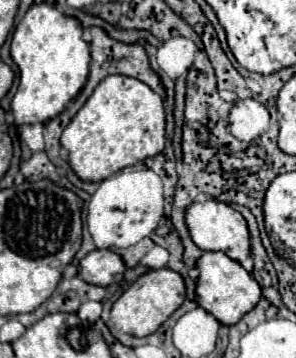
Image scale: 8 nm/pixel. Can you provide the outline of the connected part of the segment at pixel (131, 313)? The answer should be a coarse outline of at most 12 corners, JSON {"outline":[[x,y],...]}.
{"outline":[[169,267],[149,269],[113,303],[121,333],[147,337],[185,301]]}

